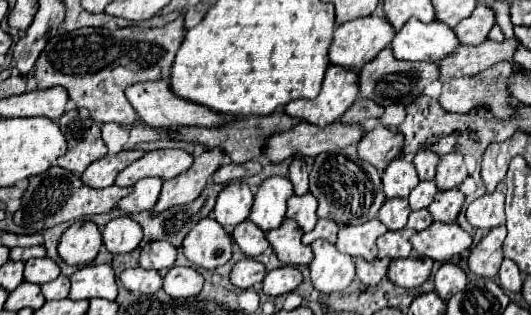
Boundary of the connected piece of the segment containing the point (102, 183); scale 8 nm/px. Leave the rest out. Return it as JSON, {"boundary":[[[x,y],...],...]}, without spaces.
{"boundary":[[[122,150],[114,156],[104,156],[92,162],[88,170],[80,176],[80,180],[86,182],[86,186],[90,188],[108,188],[114,184],[118,172],[122,172],[128,164],[132,164],[142,156],[144,156],[142,150]]]}

